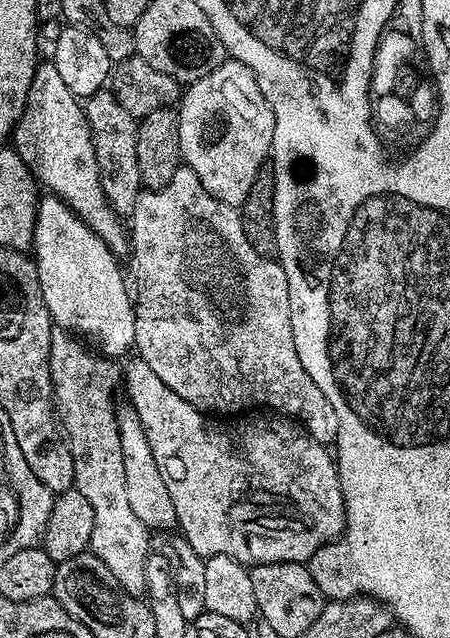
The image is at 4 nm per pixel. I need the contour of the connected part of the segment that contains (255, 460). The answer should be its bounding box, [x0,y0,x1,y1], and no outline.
[123,356,345,568]

